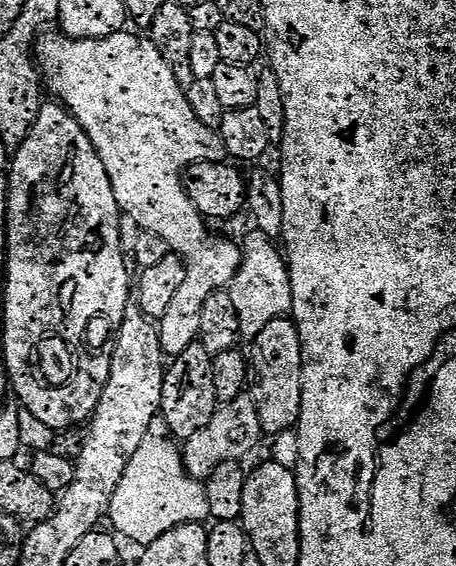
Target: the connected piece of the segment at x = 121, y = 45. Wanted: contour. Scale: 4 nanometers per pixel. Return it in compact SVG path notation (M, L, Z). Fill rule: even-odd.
M121 32L109 38L81 39L55 33L48 39L45 37L38 46L38 66L47 93L49 90L52 93L49 95L59 99L64 109L76 117L80 127L90 136L102 164L106 164L106 172L114 188L114 200L118 200L121 215L133 219L142 230L162 236L162 240L168 242L169 247L184 259L188 267L182 288L178 288L174 300L170 300L170 308L166 308L158 320L165 355L175 356L186 352L189 344L197 341L200 313L208 297L218 290L231 287L234 276L240 270L242 250L239 245L228 250L224 242L216 246L215 240L208 235L209 223L190 200L186 186L176 186L176 182L186 182L186 171L197 162L225 161L228 158L225 145L213 127L202 124L202 120L194 116L194 108L190 108L185 87L178 84L168 62L152 41L144 39L143 42L138 35L129 32ZM152 186L158 193L176 198L176 214L156 214L152 207Z

